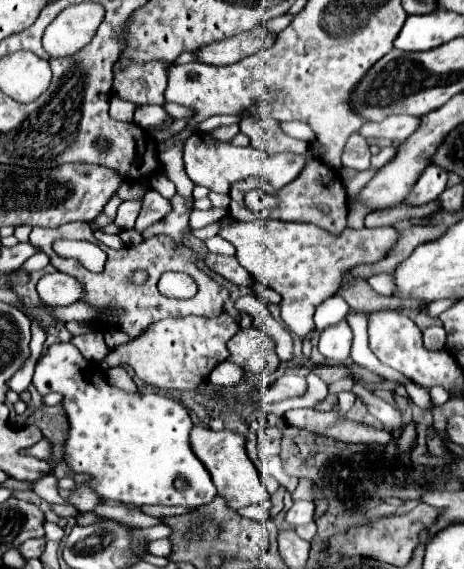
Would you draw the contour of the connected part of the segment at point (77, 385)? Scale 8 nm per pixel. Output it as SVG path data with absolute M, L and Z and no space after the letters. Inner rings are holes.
M70 342L52 344L48 354L40 358L36 364L32 384L40 394L60 392L64 394L62 406L70 420L70 432L64 444L64 454L70 468L80 474L90 474L92 480L88 482L102 498L120 500L126 504L160 504L160 506L184 506L190 512L196 512L200 506L208 504L216 496L216 486L212 484L210 472L198 460L198 456L190 448L190 428L192 420L186 408L166 396L160 394L130 394L120 388L114 388L106 382L104 372L98 364L86 362L82 354ZM182 478L186 488L178 490L174 482Z

